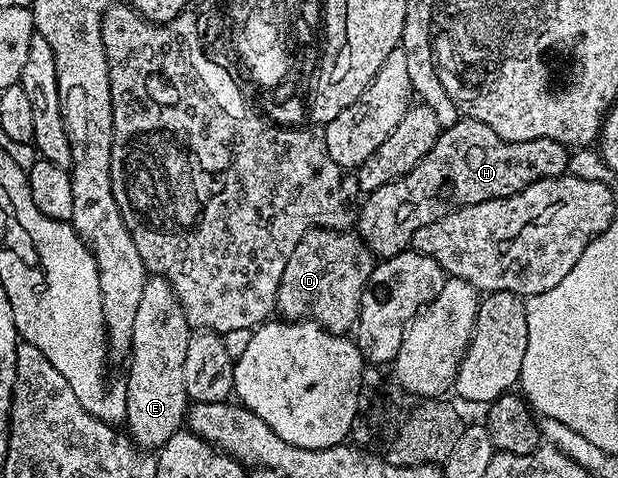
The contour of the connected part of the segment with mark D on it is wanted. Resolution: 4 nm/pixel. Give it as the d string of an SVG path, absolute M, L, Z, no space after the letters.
M341 229L308 231L304 239L296 243L296 251L292 251L284 275L280 275L277 312L287 321L309 319L330 333L349 334L357 326L362 292L375 264L374 254L357 232Z

